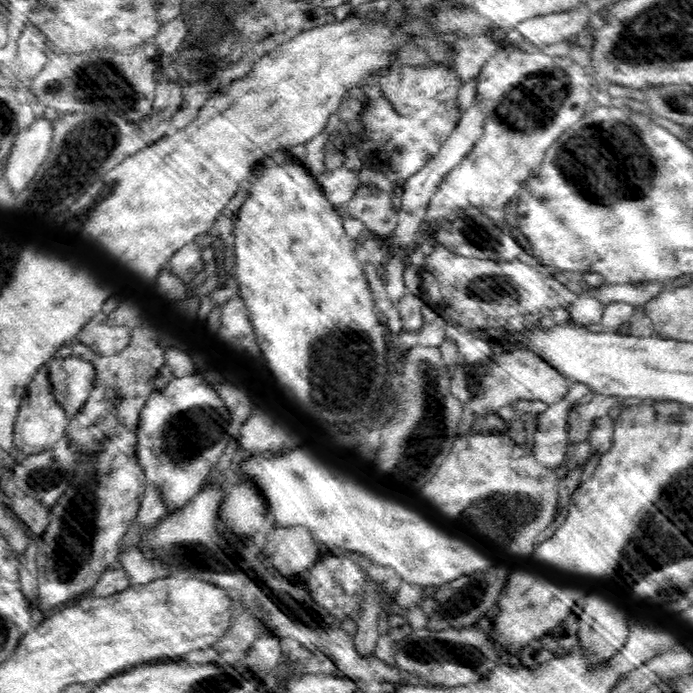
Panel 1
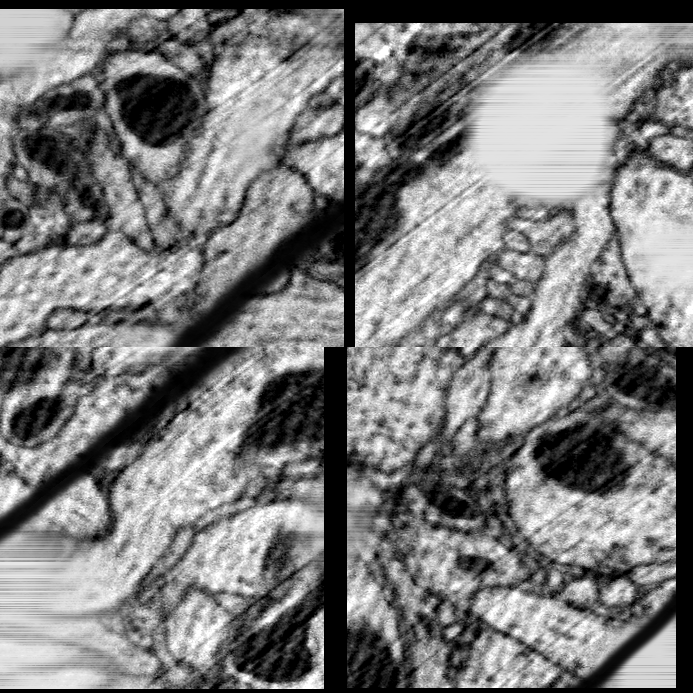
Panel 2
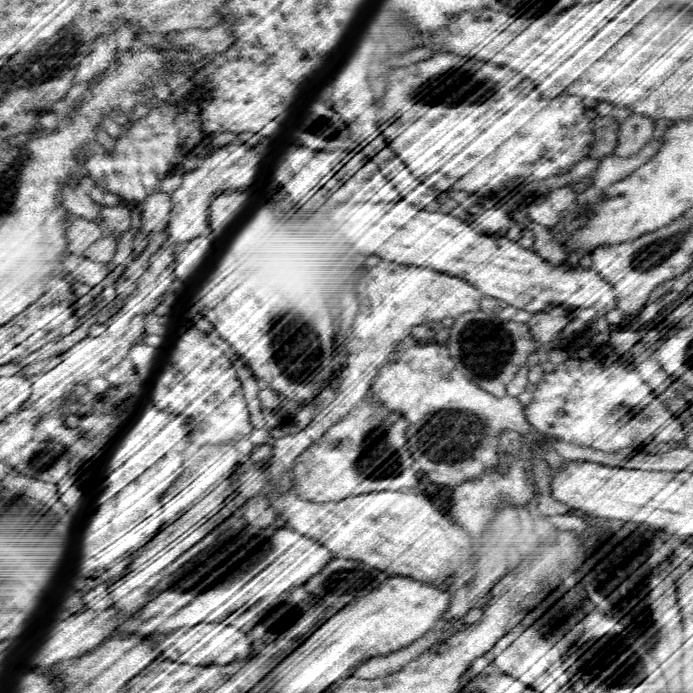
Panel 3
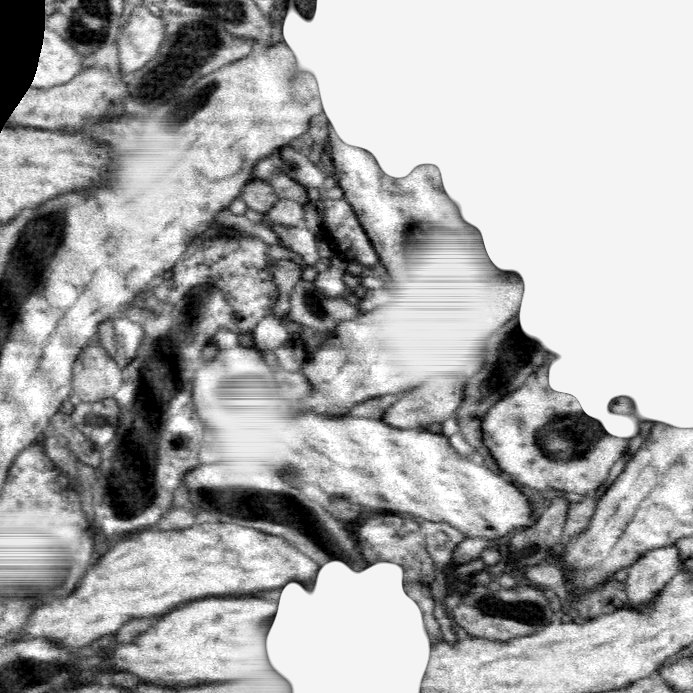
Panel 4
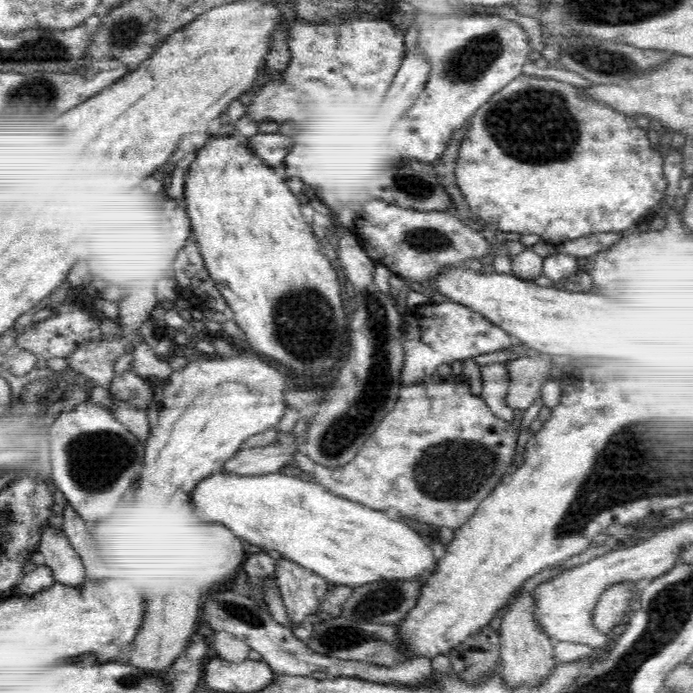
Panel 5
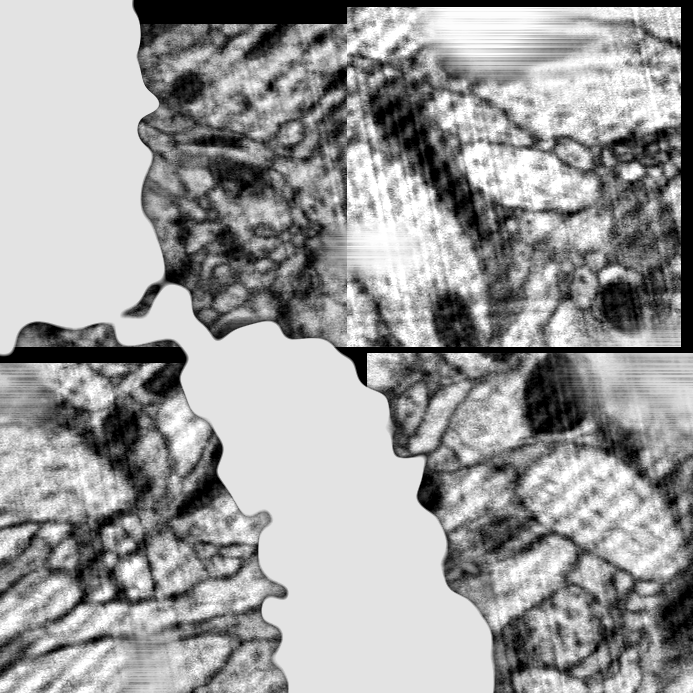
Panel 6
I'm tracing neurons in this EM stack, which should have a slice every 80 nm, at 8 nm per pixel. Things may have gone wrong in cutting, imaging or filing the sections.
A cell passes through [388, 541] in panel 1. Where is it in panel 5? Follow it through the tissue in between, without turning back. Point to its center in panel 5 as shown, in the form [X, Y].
[345, 543]

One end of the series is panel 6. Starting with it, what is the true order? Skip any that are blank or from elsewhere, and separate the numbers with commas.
6, 3, 2, 5, 1, 4

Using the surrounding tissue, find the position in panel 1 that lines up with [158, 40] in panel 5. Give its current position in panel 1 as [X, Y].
[220, 77]

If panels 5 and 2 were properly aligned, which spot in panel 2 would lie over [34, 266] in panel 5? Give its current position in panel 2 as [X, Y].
[452, 261]

